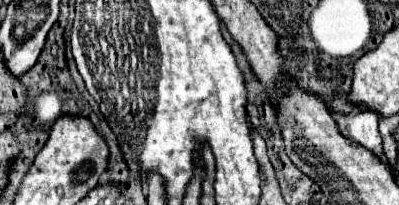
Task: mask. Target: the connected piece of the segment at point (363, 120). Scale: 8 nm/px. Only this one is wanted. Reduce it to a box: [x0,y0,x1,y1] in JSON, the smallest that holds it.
[331,110,383,156]

